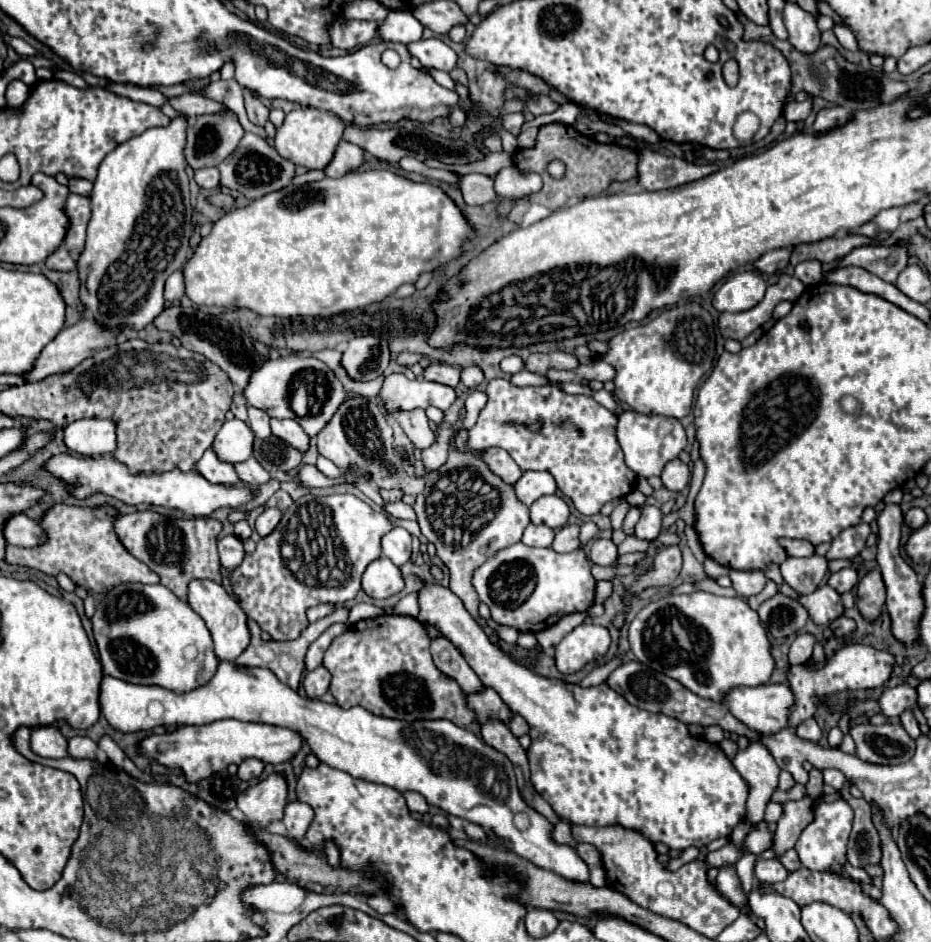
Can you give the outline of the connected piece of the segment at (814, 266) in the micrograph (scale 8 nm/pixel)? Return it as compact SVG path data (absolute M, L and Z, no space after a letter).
M803 261L803 263L799 263L797 267L795 267L795 277L799 279L799 281L803 281L805 285L817 285L817 283L821 283L823 281L823 269L821 269L823 265L819 263L819 261Z

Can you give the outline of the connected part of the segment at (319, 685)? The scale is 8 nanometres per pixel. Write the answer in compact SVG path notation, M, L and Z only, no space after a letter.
M319 665L317 669L313 669L305 675L303 689L311 699L317 699L329 689L329 681L331 681L331 673L323 665Z

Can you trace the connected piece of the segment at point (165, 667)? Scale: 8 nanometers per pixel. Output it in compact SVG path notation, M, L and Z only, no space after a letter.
M121 583L107 591L95 607L93 635L103 673L135 685L159 685L187 693L205 685L219 665L205 621L159 583Z

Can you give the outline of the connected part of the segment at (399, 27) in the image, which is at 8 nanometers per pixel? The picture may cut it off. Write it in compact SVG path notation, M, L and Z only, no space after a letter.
M389 13L385 21L379 23L379 39L411 43L419 41L423 35L423 25L411 13Z

